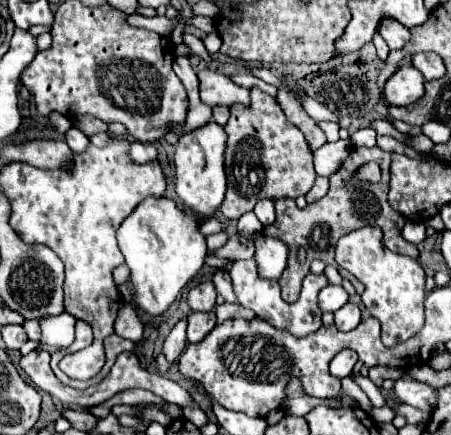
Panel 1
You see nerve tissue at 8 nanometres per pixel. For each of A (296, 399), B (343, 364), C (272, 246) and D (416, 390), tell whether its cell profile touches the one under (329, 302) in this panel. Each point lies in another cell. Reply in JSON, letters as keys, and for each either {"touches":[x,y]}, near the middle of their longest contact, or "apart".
{"A":"apart","B":"apart","C":"apart","D":"apart"}

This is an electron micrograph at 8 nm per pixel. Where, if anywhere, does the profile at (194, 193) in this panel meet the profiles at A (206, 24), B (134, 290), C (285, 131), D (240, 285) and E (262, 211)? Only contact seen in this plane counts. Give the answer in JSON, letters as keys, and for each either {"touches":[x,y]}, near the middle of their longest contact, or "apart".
{"A":"apart","B":{"touches":[191,212]},"C":{"touches":[224,167]},"D":"apart","E":"apart"}

